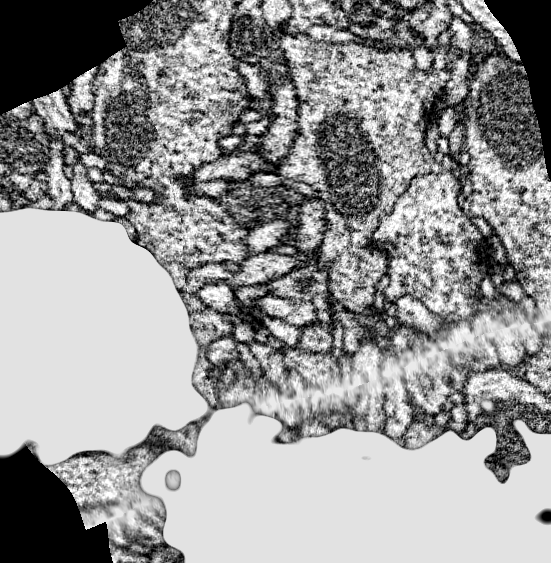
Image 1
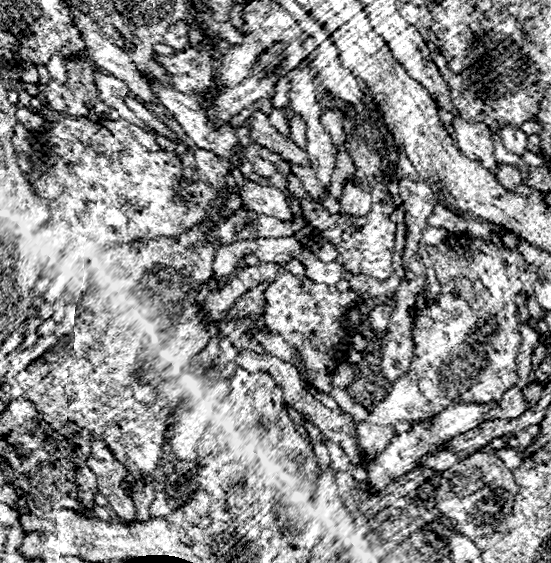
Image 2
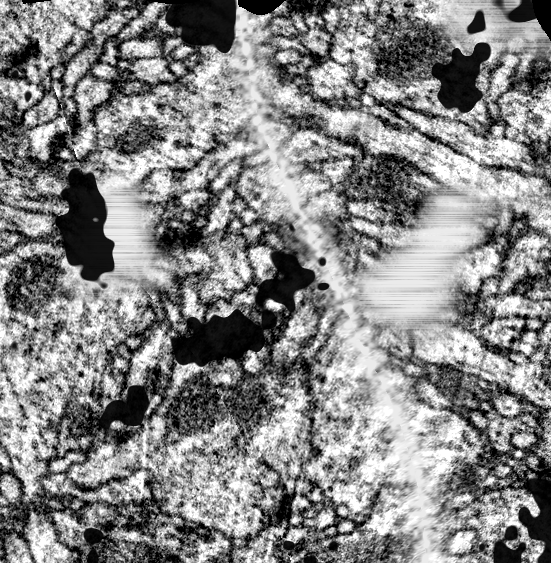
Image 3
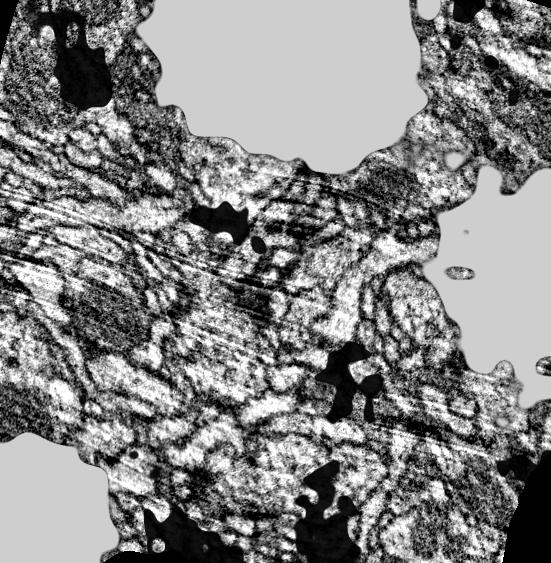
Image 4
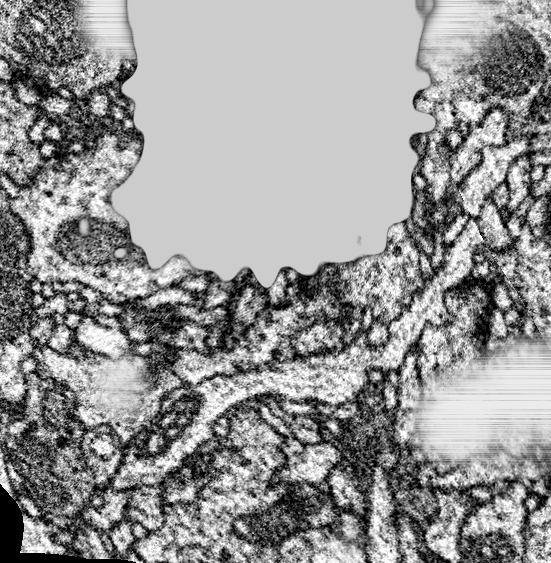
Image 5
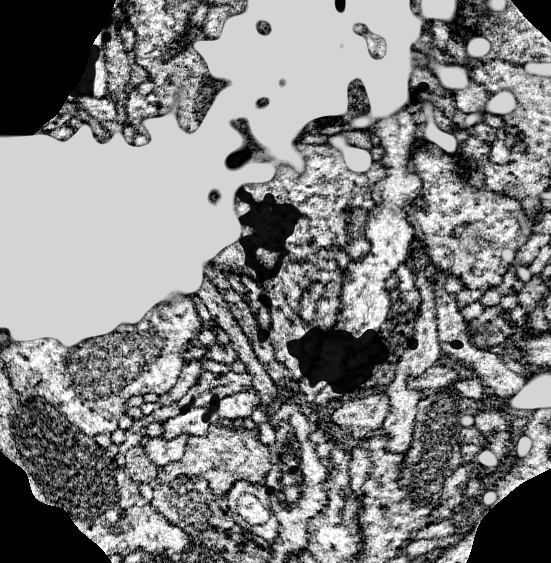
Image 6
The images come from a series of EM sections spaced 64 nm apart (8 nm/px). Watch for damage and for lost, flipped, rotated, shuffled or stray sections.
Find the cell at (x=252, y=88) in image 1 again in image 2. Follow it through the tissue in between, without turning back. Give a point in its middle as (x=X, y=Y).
(x=187, y=424)

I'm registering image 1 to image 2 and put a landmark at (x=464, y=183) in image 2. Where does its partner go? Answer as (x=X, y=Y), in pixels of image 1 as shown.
(x=131, y=475)

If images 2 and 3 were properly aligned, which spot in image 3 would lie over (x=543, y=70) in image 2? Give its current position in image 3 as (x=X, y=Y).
(x=394, y=3)

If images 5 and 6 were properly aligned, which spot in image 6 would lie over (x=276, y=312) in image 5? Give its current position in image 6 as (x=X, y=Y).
(x=271, y=320)

